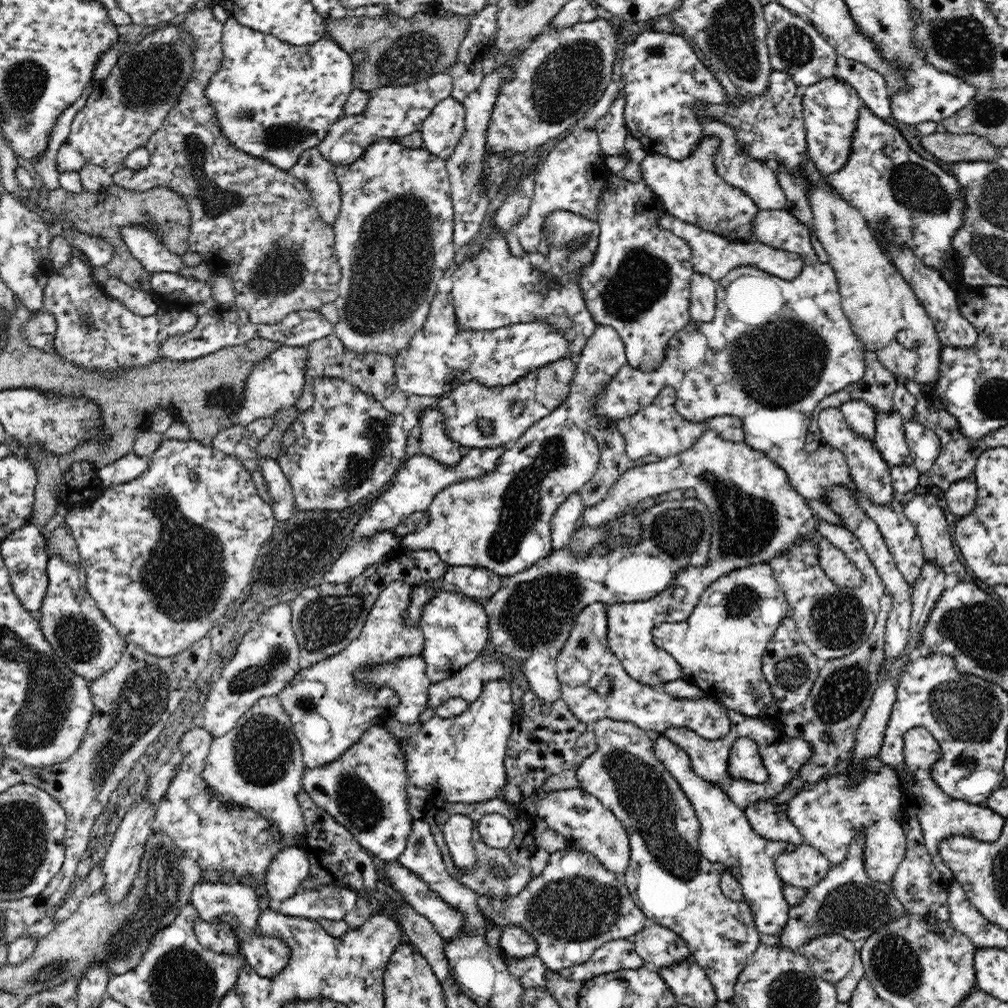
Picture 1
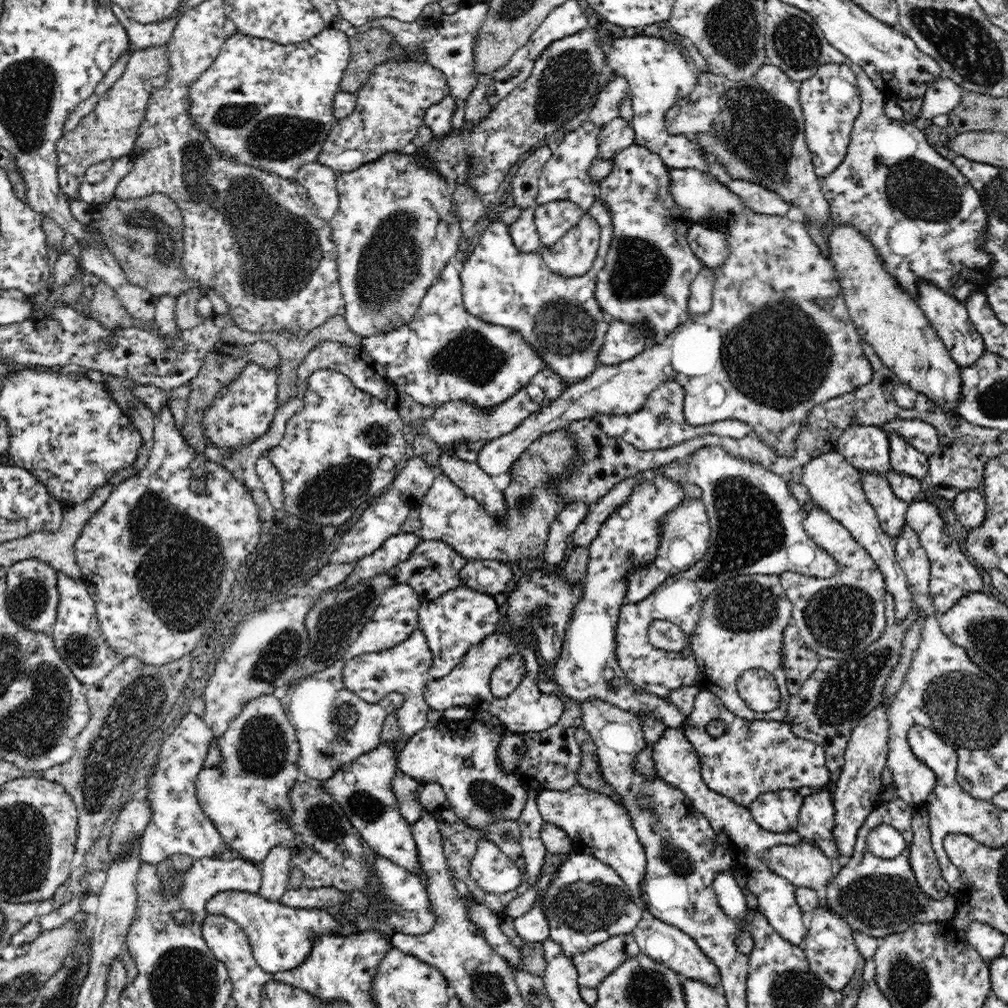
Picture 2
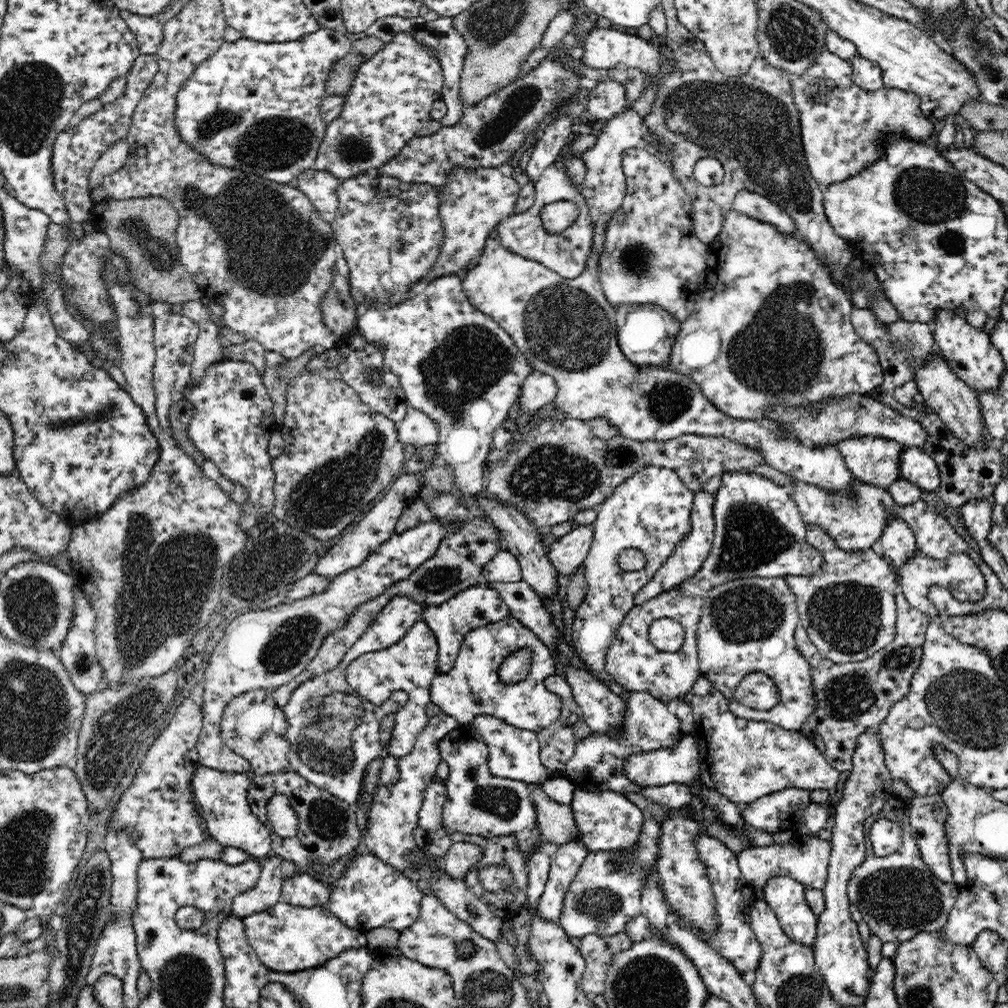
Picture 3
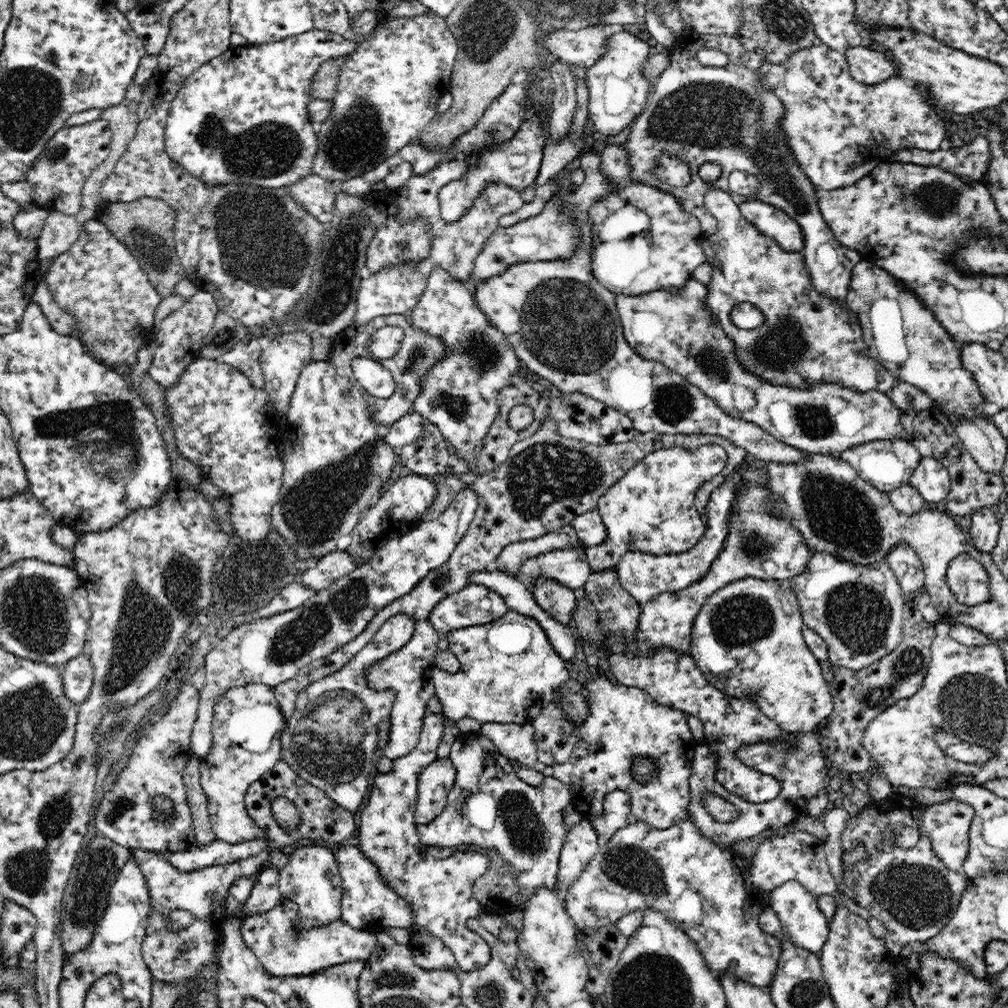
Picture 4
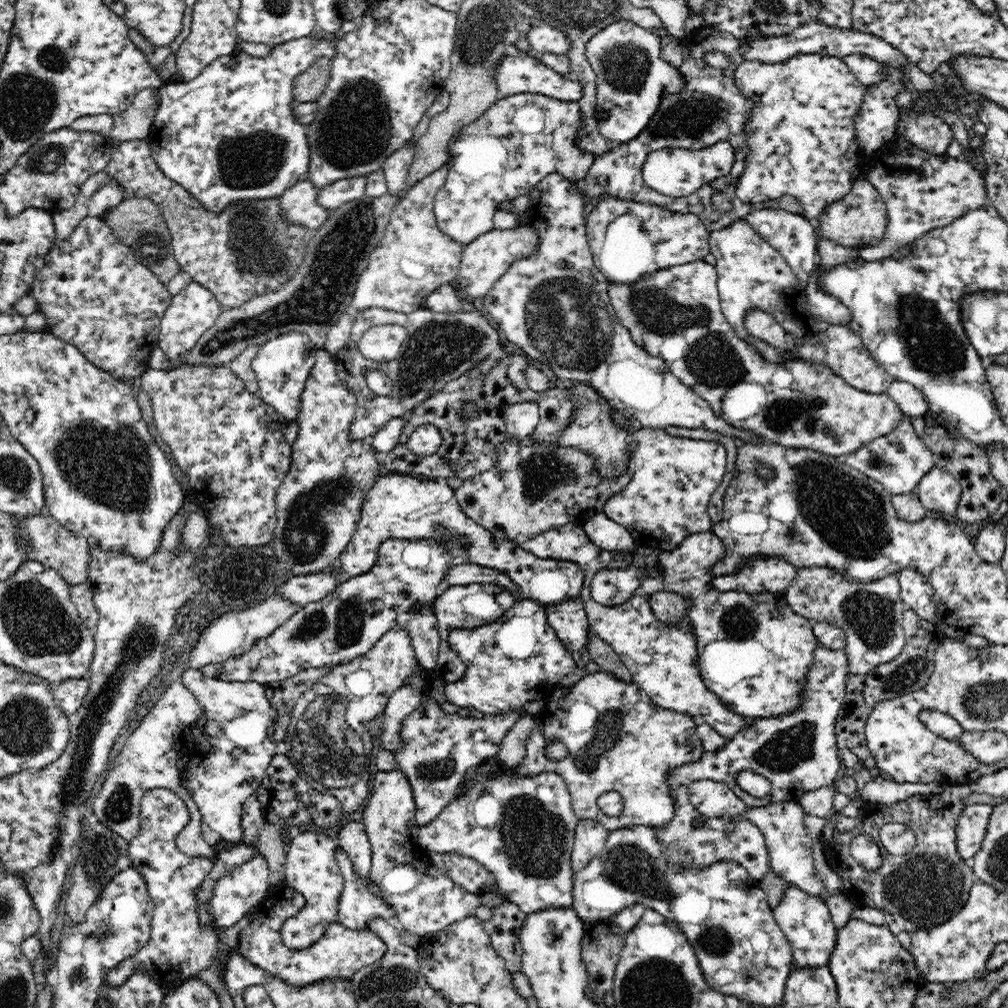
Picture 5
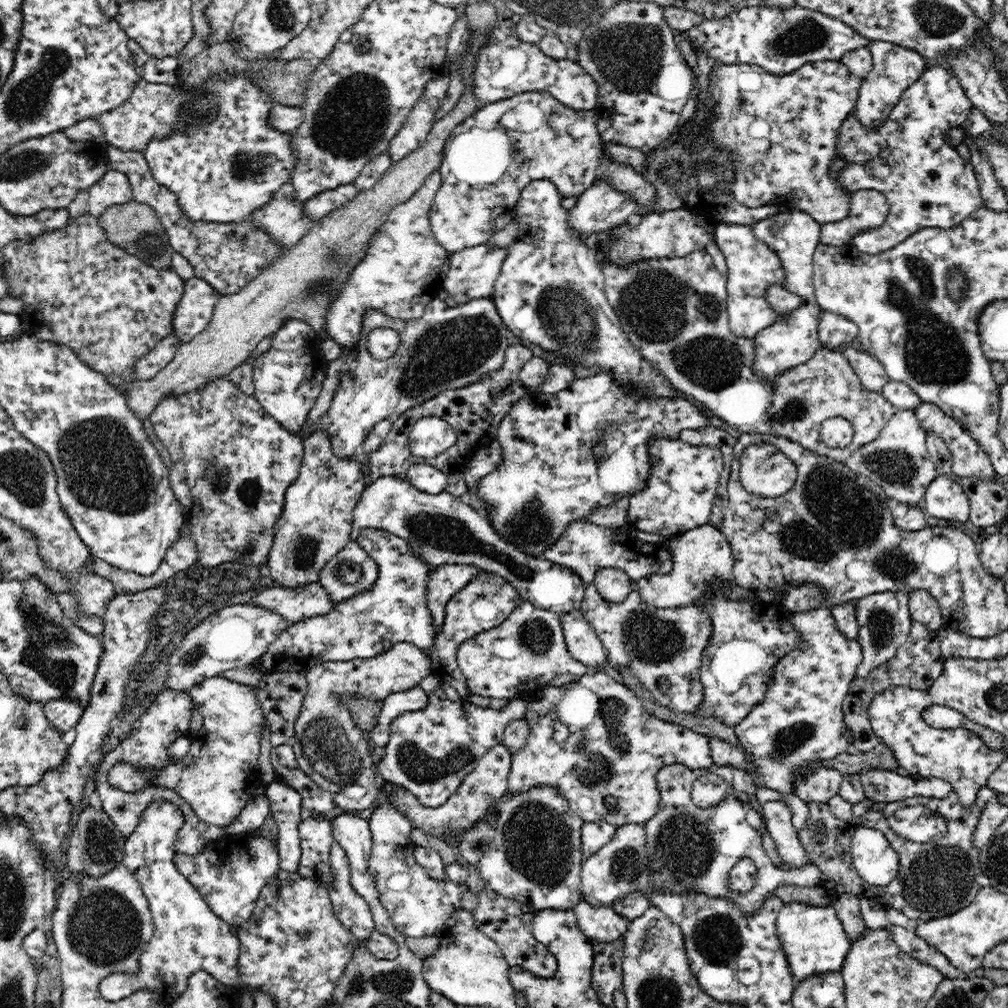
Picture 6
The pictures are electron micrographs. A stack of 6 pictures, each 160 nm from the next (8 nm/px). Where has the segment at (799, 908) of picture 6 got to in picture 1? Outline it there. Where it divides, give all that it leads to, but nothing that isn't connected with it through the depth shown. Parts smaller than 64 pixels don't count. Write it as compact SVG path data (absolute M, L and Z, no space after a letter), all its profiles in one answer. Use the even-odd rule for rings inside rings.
M661 733L654 735L654 754L690 800L700 822L699 850L709 862L720 863L740 883L743 901L750 904L750 910L760 934L778 936L788 922L791 907L783 893L783 880L776 872L774 862L780 854L786 853L790 843L766 840L754 832L744 810L732 802L721 790L719 784L707 782L695 773L688 753Z

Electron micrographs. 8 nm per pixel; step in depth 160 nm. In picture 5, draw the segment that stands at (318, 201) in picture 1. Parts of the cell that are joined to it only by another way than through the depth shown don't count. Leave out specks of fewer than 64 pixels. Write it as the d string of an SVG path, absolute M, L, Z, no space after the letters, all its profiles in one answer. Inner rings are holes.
M308 179L296 182L279 196L278 205L282 209L282 215L292 225L314 230L320 228L328 220L331 211L316 201L319 191Z

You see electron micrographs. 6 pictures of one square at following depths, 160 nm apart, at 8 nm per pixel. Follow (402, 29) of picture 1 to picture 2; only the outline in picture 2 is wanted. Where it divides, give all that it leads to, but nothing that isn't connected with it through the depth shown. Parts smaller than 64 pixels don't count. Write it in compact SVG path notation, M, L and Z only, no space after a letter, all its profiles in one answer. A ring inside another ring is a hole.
M370 27L366 31L349 36L349 45L351 46L350 62L345 71L340 90L349 93L355 93L363 86L363 82L368 80L370 72L392 60L392 58L407 58L416 62L427 62L424 50L410 51L396 39L392 33L386 29Z

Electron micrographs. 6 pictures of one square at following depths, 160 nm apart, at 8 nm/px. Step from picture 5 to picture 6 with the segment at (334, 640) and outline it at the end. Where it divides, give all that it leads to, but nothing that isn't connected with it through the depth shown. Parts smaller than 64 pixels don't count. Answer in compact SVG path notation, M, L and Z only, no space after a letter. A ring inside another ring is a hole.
M366 528L360 530L357 541L366 553L376 561L380 572L378 580L367 591L362 591L342 602L337 602L326 614L304 617L301 621L288 625L288 628L272 644L268 645L265 653L250 664L263 671L262 677L268 676L268 672L297 672L299 668L309 669L323 662L346 662L354 659L372 658L384 653L397 642L411 642L427 655L430 654L437 634L436 625L432 623L432 615L428 609L426 592L428 592L428 584L434 566L422 562L420 555L412 552L412 547L403 538L388 531Z

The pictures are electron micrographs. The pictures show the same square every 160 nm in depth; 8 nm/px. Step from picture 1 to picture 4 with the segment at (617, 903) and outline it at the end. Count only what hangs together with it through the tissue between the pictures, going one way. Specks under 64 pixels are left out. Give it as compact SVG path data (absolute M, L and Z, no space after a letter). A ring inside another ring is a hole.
M681 819L666 829L635 821L617 830L610 840L600 843L597 854L568 888L564 896L565 909L580 930L616 925L630 912L652 907L698 945L706 965L716 976L732 971L740 980L768 991L780 958L781 941L766 934L758 925L764 902L761 891L750 880L750 865L751 861L736 851L723 850L711 842L688 820Z

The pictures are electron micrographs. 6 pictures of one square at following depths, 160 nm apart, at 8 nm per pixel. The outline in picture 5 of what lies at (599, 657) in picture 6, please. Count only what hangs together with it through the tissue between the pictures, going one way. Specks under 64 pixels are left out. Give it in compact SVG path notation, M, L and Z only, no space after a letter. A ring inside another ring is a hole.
M580 596L555 605L545 605L548 624L570 651L587 650L589 622Z

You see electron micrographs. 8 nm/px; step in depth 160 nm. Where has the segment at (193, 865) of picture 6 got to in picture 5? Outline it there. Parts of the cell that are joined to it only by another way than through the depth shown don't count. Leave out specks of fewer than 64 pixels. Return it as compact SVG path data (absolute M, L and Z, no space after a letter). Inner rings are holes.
M261 855L252 858L236 868L232 868L230 872L224 874L210 896L210 909L218 927L232 927L240 918L244 918L247 914L251 914L253 908L265 897L269 884L269 866Z

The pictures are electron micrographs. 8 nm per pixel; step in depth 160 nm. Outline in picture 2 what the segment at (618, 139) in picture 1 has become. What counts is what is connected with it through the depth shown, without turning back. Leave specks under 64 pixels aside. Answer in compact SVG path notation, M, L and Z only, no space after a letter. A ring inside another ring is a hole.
M624 77L606 81L597 95L598 100L591 106L589 121L599 127L620 116L622 102L629 96L629 82Z

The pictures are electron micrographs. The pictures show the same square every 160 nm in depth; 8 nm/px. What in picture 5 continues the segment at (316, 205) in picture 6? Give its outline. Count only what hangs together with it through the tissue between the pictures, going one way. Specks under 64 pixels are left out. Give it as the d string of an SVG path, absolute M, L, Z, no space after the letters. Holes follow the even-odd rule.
M366 175L345 178L344 180L336 181L325 186L318 192L316 201L322 207L334 211L343 204L346 204L346 202L352 202L352 200L362 198L365 195L365 188Z

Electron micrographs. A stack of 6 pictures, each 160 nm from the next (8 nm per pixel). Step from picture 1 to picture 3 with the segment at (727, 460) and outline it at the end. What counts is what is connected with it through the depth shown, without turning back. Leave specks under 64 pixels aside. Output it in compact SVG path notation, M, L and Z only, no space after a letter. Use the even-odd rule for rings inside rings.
M728 471L721 474L722 483L715 492L713 519L715 535L709 555L704 559L696 576L688 578L678 588L663 592L641 605L634 605L623 618L616 630L615 640L607 649L604 667L616 682L628 691L647 692L662 702L684 696L694 686L700 675L700 659L698 658L697 626L704 603L713 588L740 578L781 578L790 576L813 576L820 570L822 553L807 541L807 528L800 509L790 497L790 489L780 486L764 476L749 471ZM578 525L566 536L556 539L547 549L547 557L557 572L568 577L576 574L594 540L593 525ZM667 618L680 622L685 638L676 652L662 652L651 642L648 636L649 626L656 619Z

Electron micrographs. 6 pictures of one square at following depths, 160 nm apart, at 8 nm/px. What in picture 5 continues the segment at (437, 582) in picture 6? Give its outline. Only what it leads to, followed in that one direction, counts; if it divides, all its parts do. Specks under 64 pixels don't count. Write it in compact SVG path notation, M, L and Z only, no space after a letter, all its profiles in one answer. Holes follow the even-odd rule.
M463 563L460 565L452 565L448 568L446 577L443 579L440 590L449 586L466 586L472 584L488 584L505 586L508 592L511 592L517 601L522 600L522 595L518 593L518 587L506 575L500 571L480 566L476 563Z

